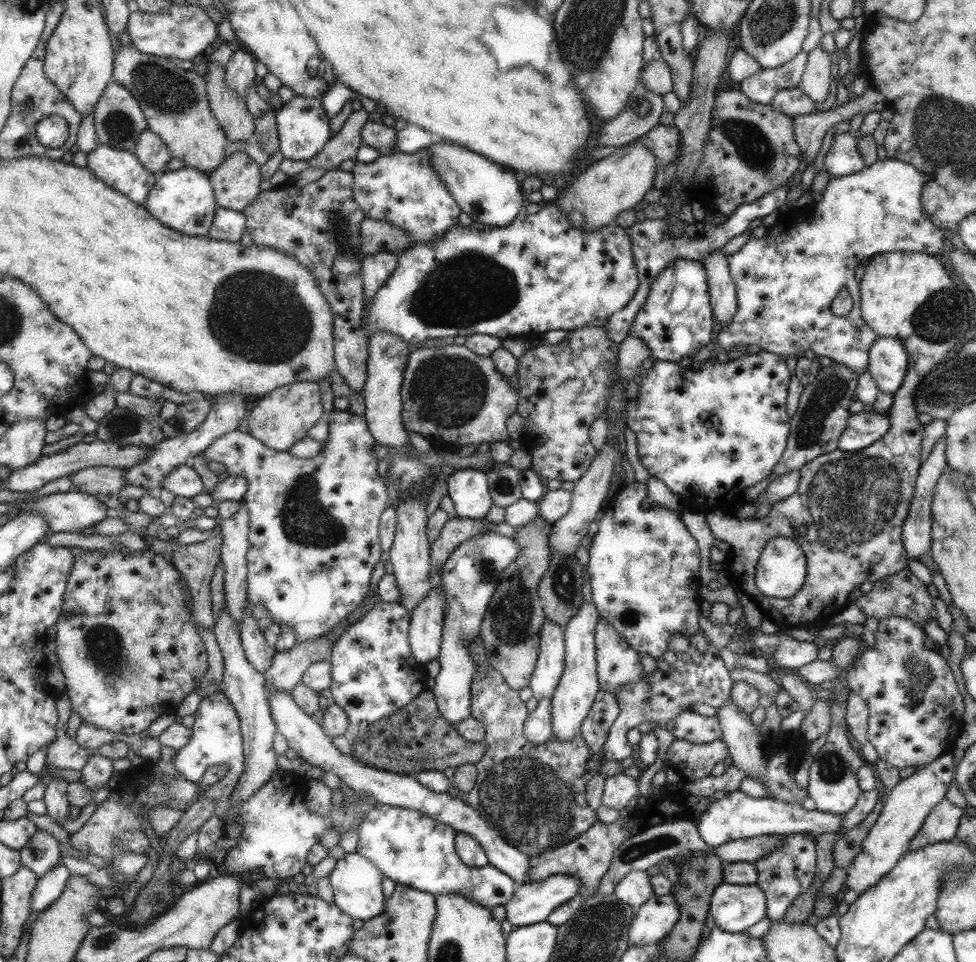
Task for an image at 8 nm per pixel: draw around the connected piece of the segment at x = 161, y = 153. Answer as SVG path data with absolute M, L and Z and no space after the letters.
M148 129L138 136L137 142L133 153L143 166L156 176L165 172L168 162L172 159L165 142Z

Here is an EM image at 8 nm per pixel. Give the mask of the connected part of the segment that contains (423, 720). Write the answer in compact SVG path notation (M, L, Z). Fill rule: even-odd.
M427 688L388 718L374 722L363 739L352 740L351 756L365 766L399 775L419 770L442 772L444 768L456 769L464 764L477 764L487 751L487 746L482 741L473 743L463 740L455 727L438 714L434 694Z

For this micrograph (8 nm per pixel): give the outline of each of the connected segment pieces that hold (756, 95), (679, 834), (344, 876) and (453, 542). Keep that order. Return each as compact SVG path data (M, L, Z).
M799 52L791 61L788 61L777 68L765 68L748 76L745 80L739 82L739 91L759 104L770 104L774 99L775 94L780 90L787 90L788 88L795 88L798 86L805 66L806 53Z
M689 819L669 821L647 827L645 830L626 838L614 851L610 860L610 867L605 875L600 878L598 887L593 894L611 894L614 886L631 870L645 870L652 872L654 865L663 858L675 859L681 855L682 850L688 851L711 851L713 848L701 840L694 823Z
M345 853L343 858L337 860L334 869L327 876L332 886L332 903L355 920L366 921L381 915L384 910L381 896L383 875L379 868L367 860L367 857L359 853Z
M457 516L448 519L441 532L439 532L437 539L431 544L429 574L434 574L436 568L442 566L459 544L473 536L486 534L485 527L487 527L487 523L486 519L461 519Z

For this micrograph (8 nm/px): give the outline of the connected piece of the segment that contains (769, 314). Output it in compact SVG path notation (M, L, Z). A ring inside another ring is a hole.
M877 159L859 172L829 176L818 202L781 213L778 220L766 228L763 237L746 240L737 252L727 257L738 306L729 326L716 334L718 351L733 351L747 345L751 350L764 350L780 357L793 354L797 360L805 350L811 350L816 356L827 356L835 363L844 364L859 376L869 365L870 346L878 336L859 316L860 286L853 278L853 274L857 274L857 264L863 258L886 252L909 251L932 255L943 250L945 235L921 211L924 181L921 172L905 161ZM841 288L845 288L852 298L852 309L842 317L833 316L829 304Z

